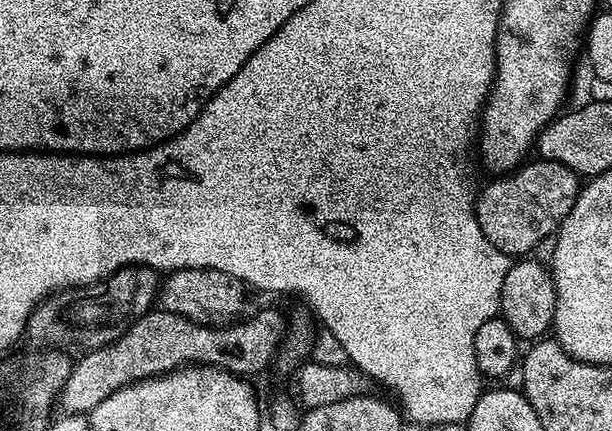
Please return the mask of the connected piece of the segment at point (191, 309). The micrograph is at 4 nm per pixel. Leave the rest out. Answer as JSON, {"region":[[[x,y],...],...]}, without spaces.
{"region":[[[188,267],[170,271],[164,276],[159,287],[159,303],[164,310],[196,323],[208,327],[229,327],[249,318],[251,306],[249,307],[248,294],[250,295],[247,284],[231,277],[231,273],[206,267]]]}

